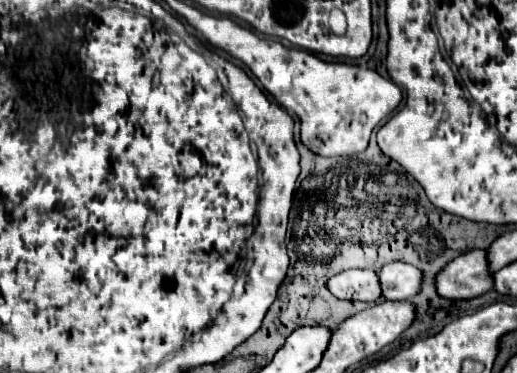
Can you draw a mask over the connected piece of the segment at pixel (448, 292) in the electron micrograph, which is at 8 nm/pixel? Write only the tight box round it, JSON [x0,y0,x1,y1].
[437,249,493,299]

